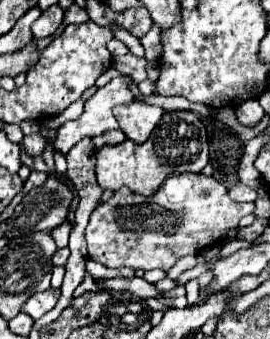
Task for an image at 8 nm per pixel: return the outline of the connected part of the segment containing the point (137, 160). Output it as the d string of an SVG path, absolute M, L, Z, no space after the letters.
M176 111L176 113L164 113L160 123L156 125L156 129L152 131L152 135L142 143L136 145L130 139L126 139L124 143L118 145L106 145L96 153L96 177L98 177L98 185L102 189L120 189L120 187L128 187L134 193L140 193L144 197L154 195L160 185L164 183L164 179L168 179L170 175L178 175L178 173L200 173L208 163L208 137L206 137L206 127L200 121L200 117L196 113L190 111Z

